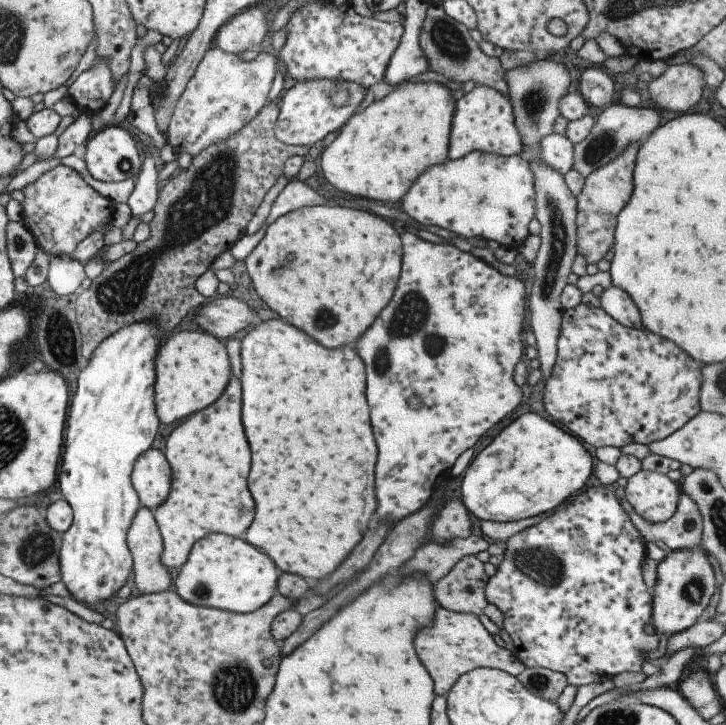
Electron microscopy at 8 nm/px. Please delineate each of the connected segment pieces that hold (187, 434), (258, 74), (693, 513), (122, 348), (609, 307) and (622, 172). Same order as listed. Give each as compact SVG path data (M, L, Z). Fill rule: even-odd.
M231 375L225 390L213 404L189 415L189 418L173 429L165 440L163 454L171 469L170 489L165 502L152 510L152 515L162 538L161 566L165 566L167 570L183 566L189 549L197 539L213 533L223 533L237 538L250 525L254 514L254 502L245 486L250 450L247 439L243 436L240 406L240 380Z
M210 46L173 106L171 120L164 133L173 154L186 151L193 157L205 146L223 142L229 134L239 130L259 113L267 102L267 94L275 76L276 55L275 52L259 51L253 60L243 61L237 55Z
M619 489L618 495L620 496L617 497L617 500L619 500L621 508L625 510L625 514L631 520L629 524L637 528L644 545L649 542L655 544L655 542L661 541L669 550L685 550L685 548L695 548L697 544L700 544L703 532L701 514L697 504L683 490L679 492L675 512L669 520L665 520L661 524L644 521L621 496Z
M149 320L145 322L133 322L127 326L121 327L117 332L107 336L105 340L101 340L95 350L91 352L91 358L87 361L85 368L77 374L77 384L75 384L75 392L73 392L73 398L69 401L69 414L67 414L67 426L64 425L64 438L61 453L61 466L58 464L58 470L56 474L56 488L63 496L63 500L69 502L69 508L72 512L71 526L61 535L61 544L59 550L59 582L62 582L69 593L69 598L79 604L84 604L88 609L93 605L99 604L99 602L109 601L117 590L126 583L127 576L132 571L133 560L131 560L131 554L126 545L126 534L135 512L140 507L139 499L131 486L130 474L133 468L133 464L137 460L140 454L143 454L146 450L150 449L153 444L153 439L157 430L159 430L159 420L155 414L155 406L153 406L153 388L155 378L155 358L157 358L157 348L163 344L165 334L161 334L157 330L155 324L151 324Z
M611 285L609 288L603 289L598 298L605 314L609 314L615 322L621 323L621 326L627 328L646 330L641 324L641 316L637 306L633 304L626 292Z
M639 144L627 146L619 156L609 164L597 167L597 170L584 177L581 192L576 196L575 248L586 264L597 264L612 248L617 215L627 204L632 193L632 172Z

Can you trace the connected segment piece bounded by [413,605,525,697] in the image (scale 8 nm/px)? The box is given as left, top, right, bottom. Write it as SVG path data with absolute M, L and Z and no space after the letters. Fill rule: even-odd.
M437 605L431 626L423 626L417 630L413 638L413 648L417 650L421 664L433 680L434 696L445 697L453 682L474 668L502 670L511 676L517 676L524 669L524 664L521 664L511 651L495 644L477 617L473 613L458 613Z

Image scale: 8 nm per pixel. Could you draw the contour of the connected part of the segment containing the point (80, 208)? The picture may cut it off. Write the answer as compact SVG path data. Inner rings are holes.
M57 165L43 172L21 192L21 221L38 248L49 257L70 256L85 237L110 224L112 218L113 202L97 193L77 171L67 166Z

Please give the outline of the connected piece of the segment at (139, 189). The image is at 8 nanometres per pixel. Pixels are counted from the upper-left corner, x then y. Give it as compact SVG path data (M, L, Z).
M143 156L141 169L134 180L134 186L125 202L131 215L141 215L152 210L156 198L156 177L158 171L154 167L151 156Z

